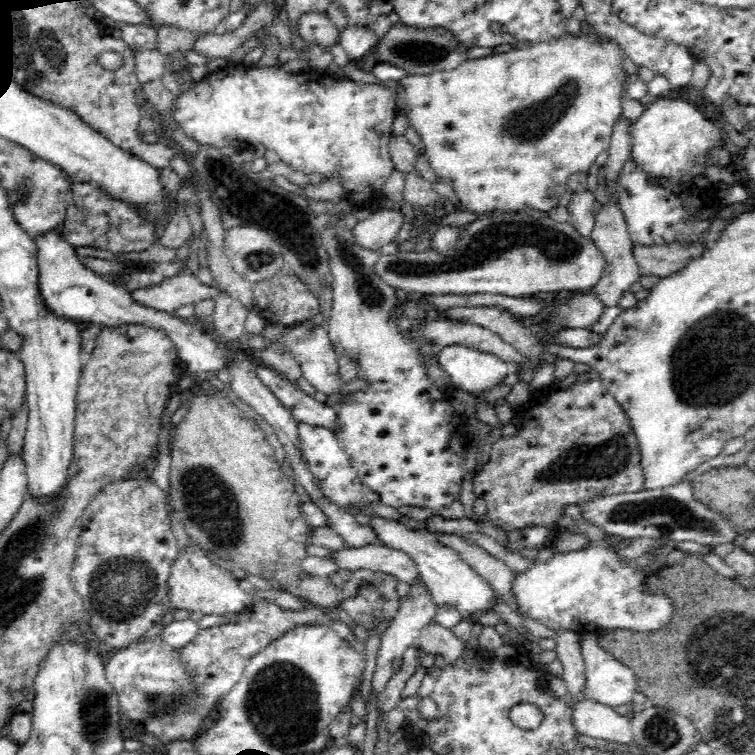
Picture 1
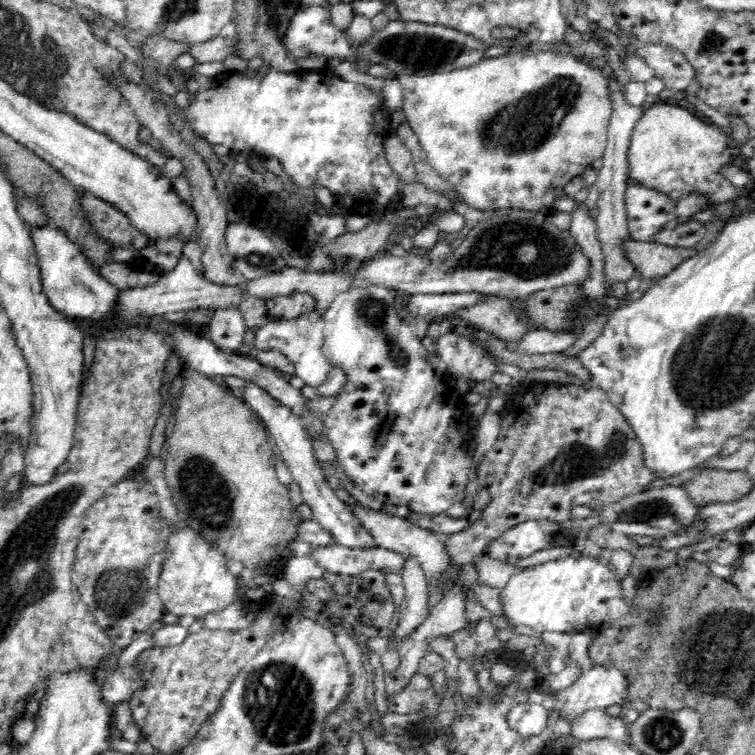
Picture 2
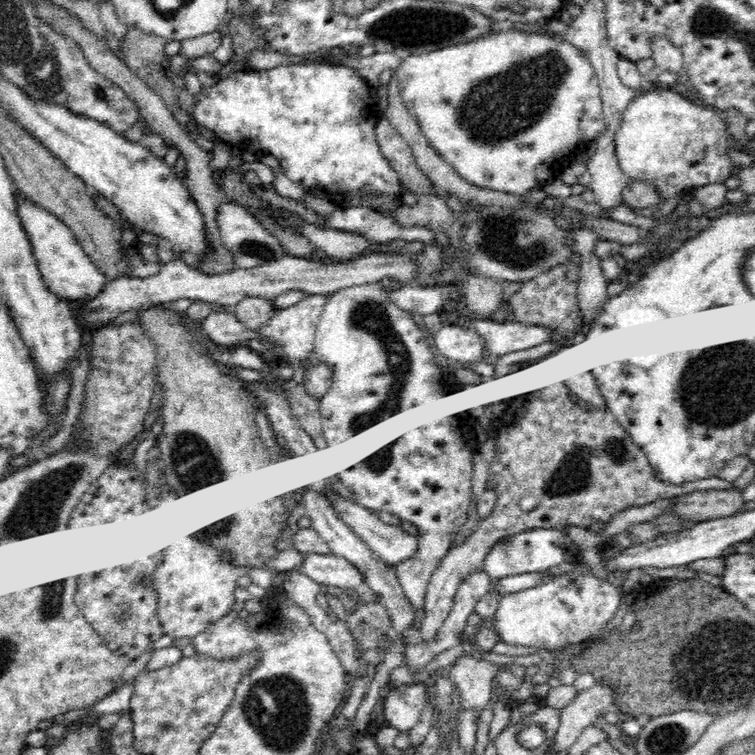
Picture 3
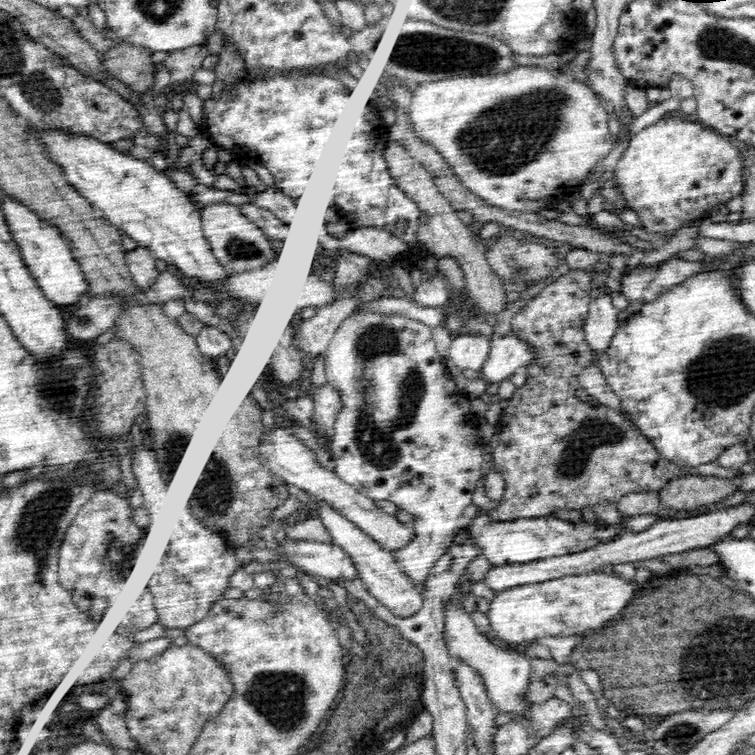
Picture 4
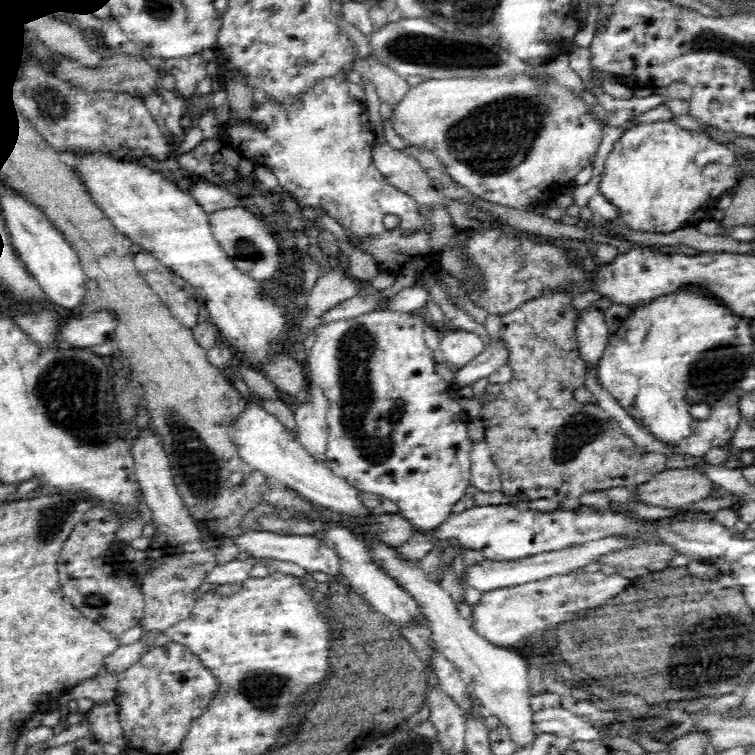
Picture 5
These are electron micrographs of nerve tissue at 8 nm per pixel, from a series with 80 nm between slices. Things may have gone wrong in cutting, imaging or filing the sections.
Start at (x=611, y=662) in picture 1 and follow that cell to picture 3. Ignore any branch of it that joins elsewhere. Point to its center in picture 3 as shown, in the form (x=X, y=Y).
(x=580, y=713)

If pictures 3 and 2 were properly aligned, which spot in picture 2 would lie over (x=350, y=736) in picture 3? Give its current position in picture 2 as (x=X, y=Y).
(x=346, y=723)

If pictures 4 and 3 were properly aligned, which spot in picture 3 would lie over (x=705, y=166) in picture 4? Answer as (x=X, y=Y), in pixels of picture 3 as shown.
(x=694, y=145)

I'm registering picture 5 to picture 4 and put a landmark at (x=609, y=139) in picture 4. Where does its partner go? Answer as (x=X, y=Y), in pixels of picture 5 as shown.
(x=604, y=136)

